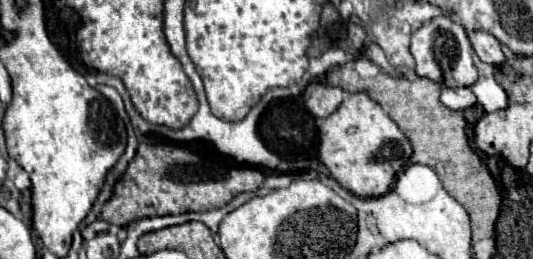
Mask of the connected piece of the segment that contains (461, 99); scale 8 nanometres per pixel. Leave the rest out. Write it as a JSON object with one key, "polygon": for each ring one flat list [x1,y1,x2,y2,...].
{"polygon":[[443,88,441,92,441,102,451,108,451,110,467,110,471,106,475,106,475,94,469,90,469,88]]}

